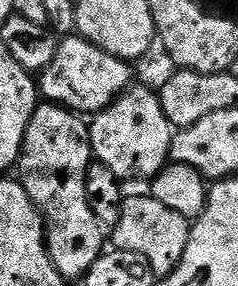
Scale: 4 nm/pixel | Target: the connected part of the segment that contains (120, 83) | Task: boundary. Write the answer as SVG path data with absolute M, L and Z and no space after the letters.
M66 36L58 43L58 51L40 74L40 94L47 103L67 106L75 114L93 116L106 110L132 85L131 63L94 46L81 36Z

